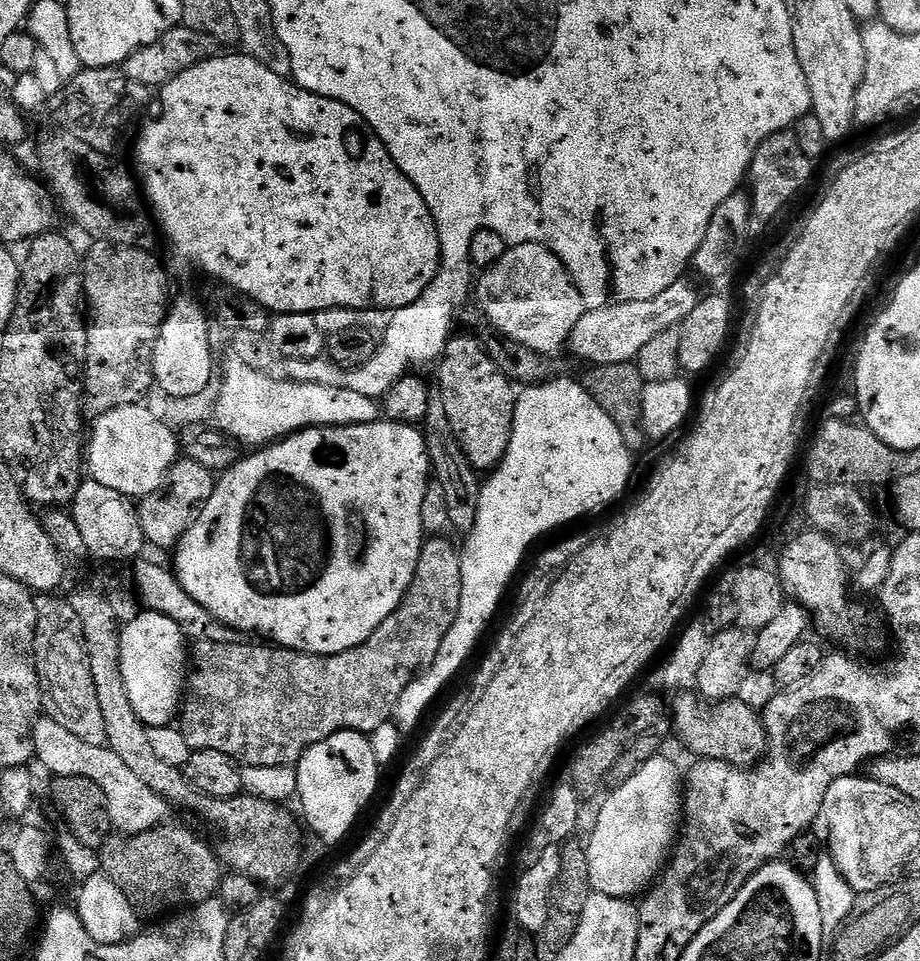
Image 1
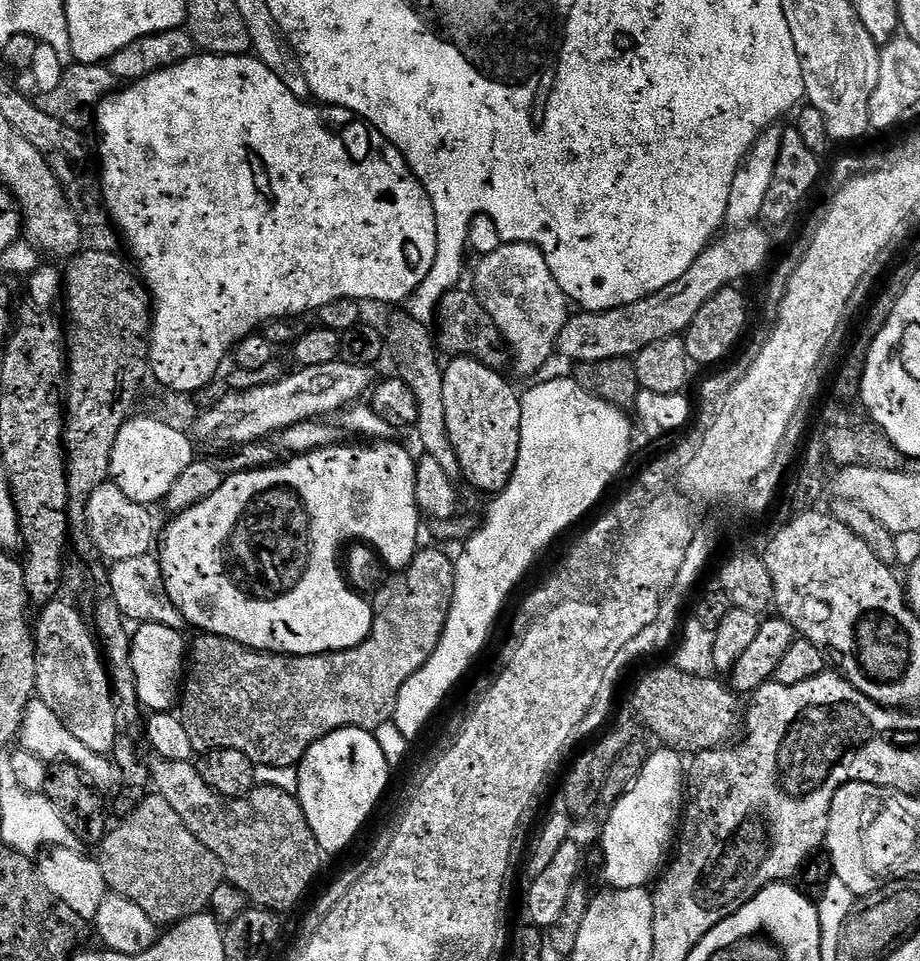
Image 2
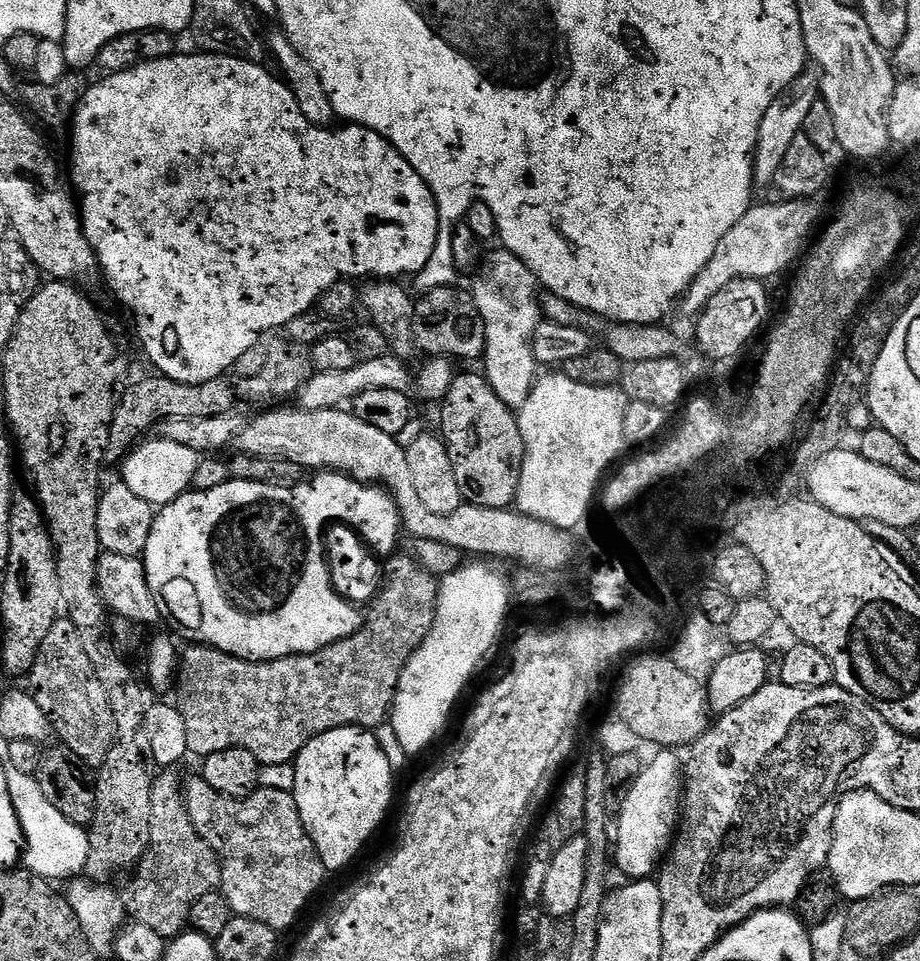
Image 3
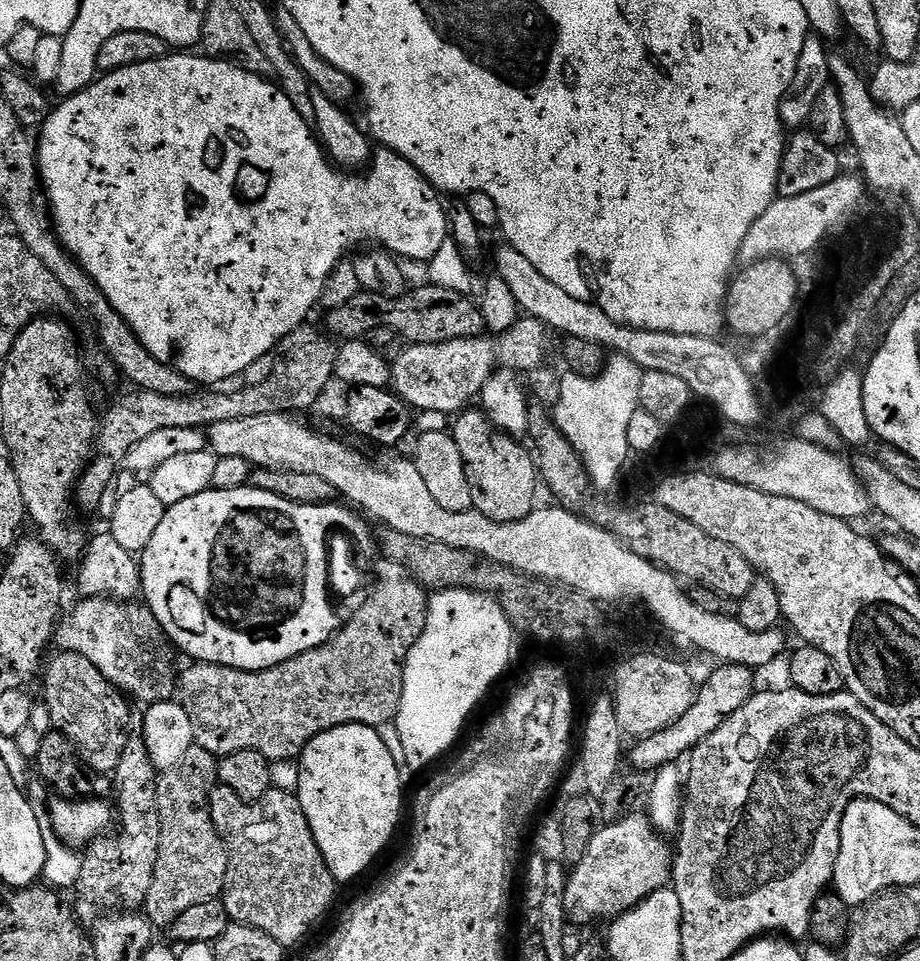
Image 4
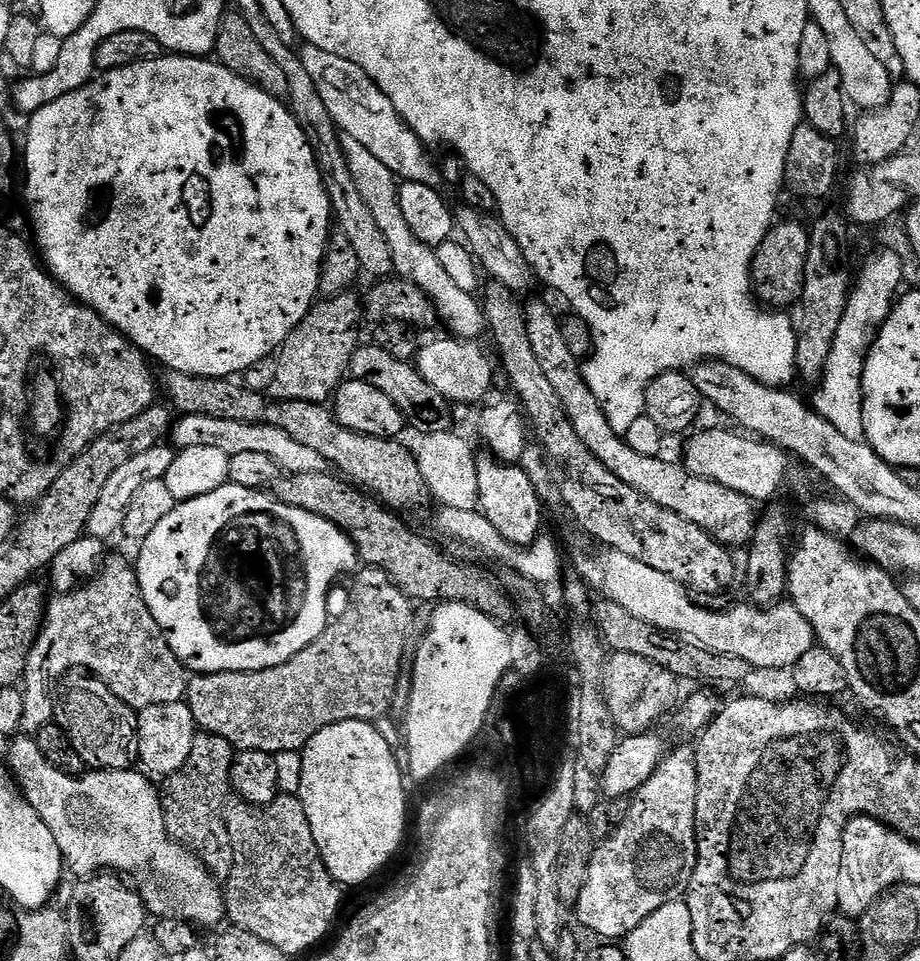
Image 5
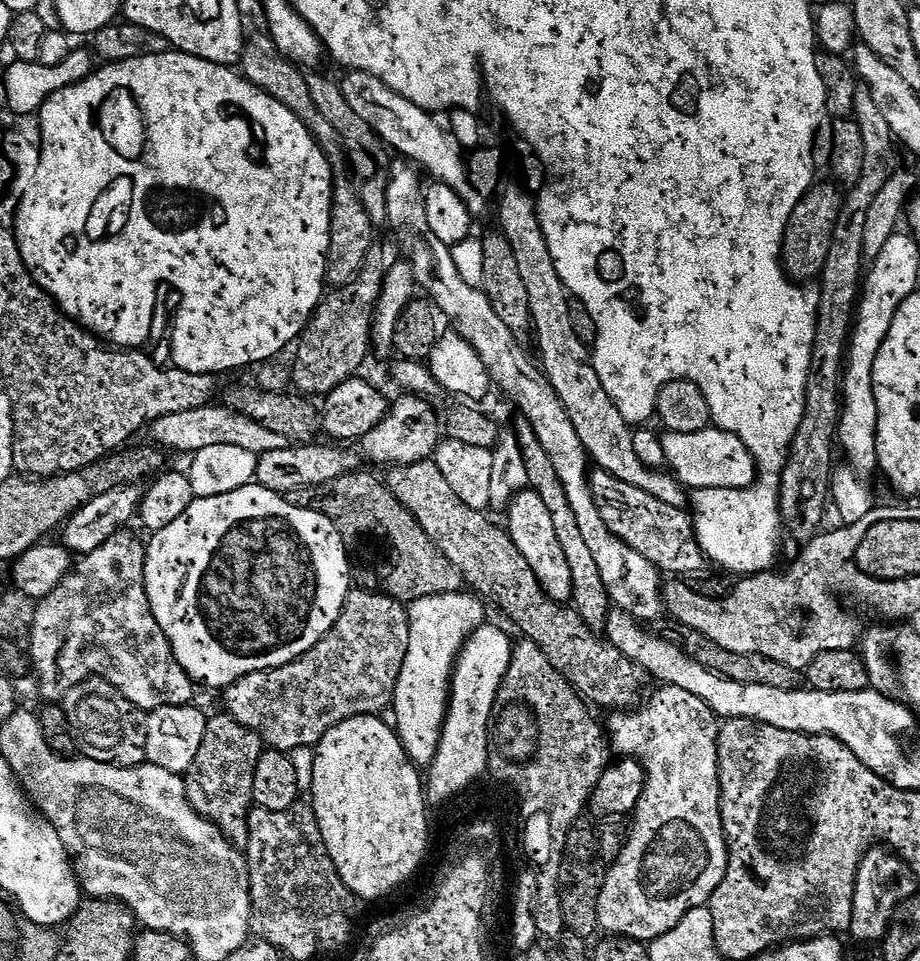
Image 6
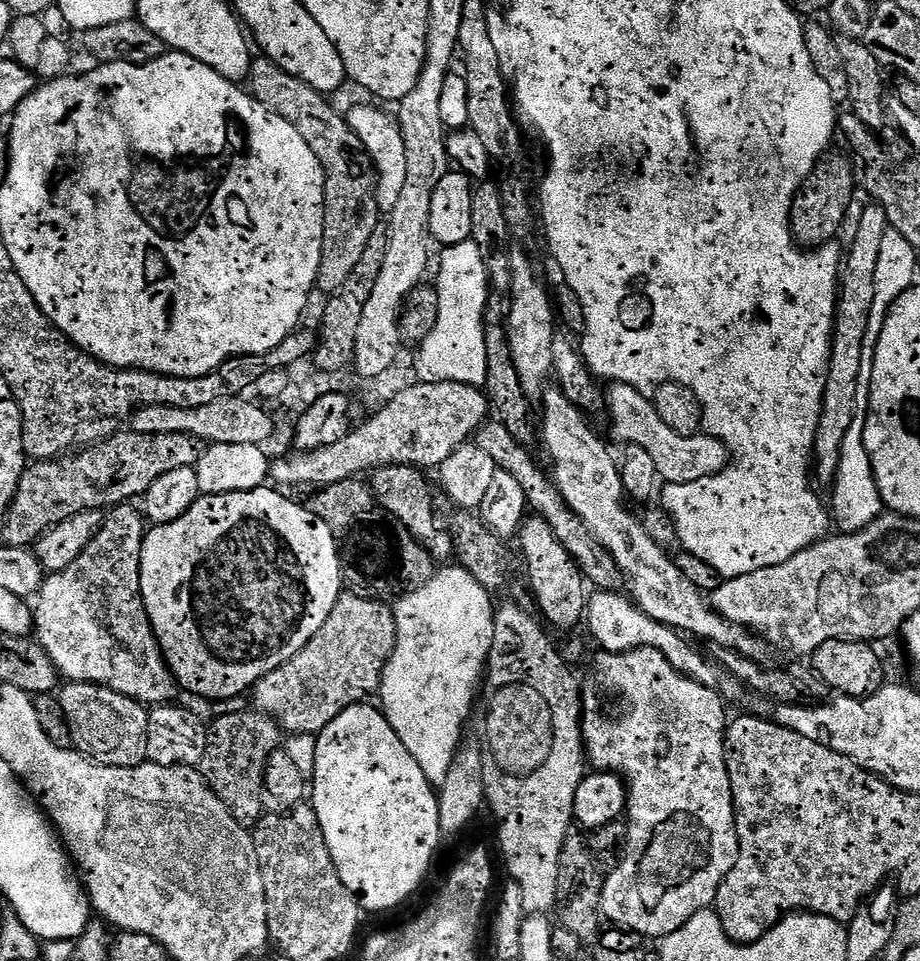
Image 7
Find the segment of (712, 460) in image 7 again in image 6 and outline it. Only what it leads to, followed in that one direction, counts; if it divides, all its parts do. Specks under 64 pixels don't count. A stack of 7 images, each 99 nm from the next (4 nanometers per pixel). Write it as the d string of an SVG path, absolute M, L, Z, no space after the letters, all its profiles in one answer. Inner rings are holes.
M709 426L694 434L665 431L664 463L685 489L697 488L746 488L756 479L756 459L734 434Z

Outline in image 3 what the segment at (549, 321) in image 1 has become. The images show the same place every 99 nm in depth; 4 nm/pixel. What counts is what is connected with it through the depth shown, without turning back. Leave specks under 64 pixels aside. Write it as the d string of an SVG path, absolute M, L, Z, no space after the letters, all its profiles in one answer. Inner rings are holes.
M497 249L483 260L470 291L486 326L483 373L498 398L508 408L518 410L538 378L532 338L542 321L540 287L536 275L521 259L508 249Z

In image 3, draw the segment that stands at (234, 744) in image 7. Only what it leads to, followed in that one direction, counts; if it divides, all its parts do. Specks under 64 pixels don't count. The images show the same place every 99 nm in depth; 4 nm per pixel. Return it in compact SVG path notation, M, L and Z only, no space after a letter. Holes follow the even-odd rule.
M176 770L157 771L150 794L150 810L150 846L131 873L132 881L122 888L122 895L127 915L152 928L168 942L189 927L194 902L198 902L202 894L210 894L221 887L222 865L216 851L202 839L198 830L194 830L194 822L190 822L182 779Z

